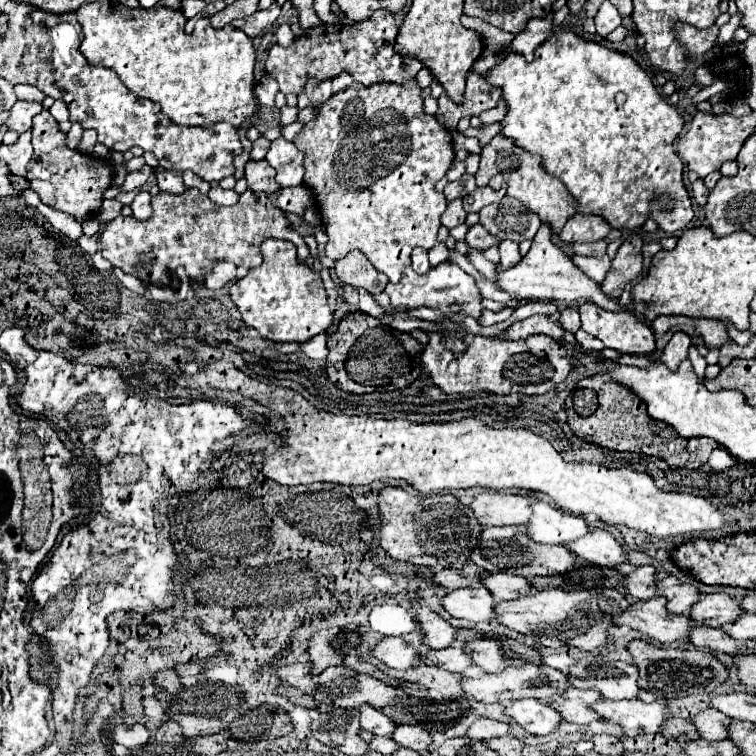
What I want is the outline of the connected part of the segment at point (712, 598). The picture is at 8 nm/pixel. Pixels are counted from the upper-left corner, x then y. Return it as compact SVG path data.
M706 594L690 610L692 620L696 620L700 626L712 626L712 628L726 628L740 614L744 614L742 606L730 594Z

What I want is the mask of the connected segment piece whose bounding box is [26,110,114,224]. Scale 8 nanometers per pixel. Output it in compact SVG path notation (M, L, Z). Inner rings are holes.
M42 110L34 116L32 126L32 146L34 154L28 164L28 182L30 188L40 196L40 200L60 212L72 214L78 224L92 218L92 212L96 212L102 204L102 194L110 188L114 166L110 166L102 158L94 158L90 154L80 154L76 150L70 150L66 146L66 134L58 128L58 122L54 116L50 116L48 110Z

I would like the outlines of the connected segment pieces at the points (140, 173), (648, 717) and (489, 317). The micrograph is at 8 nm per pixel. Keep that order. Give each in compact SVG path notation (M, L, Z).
M146 164L142 170L136 170L136 172L130 172L128 176L126 176L126 180L124 180L124 184L122 184L122 190L136 190L136 188L140 188L146 180L148 180L148 176L152 174L152 168Z
M600 700L594 704L594 710L600 716L606 716L606 720L620 724L626 736L660 732L664 722L670 718L670 708L658 700Z
M508 307L504 308L503 310L497 313L492 312L488 309L484 309L482 311L482 316L480 316L479 323L484 327L488 327L494 324L504 322L512 316L514 311L514 309Z

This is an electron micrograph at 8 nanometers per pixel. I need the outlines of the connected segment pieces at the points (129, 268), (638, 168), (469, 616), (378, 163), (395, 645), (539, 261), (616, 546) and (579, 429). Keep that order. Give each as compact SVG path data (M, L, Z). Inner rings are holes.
M186 188L182 194L170 194L170 192L158 192L152 196L152 216L144 222L136 220L134 216L118 216L106 224L106 230L100 232L102 242L102 256L112 262L112 266L122 268L126 274L132 274L144 282L156 284L156 286L168 286L170 272L176 272L176 268L184 268L186 276L204 280L216 262L234 262L236 266L254 268L260 264L260 244L266 238L284 238L294 242L298 248L298 258L304 262L310 254L304 238L296 232L296 228L290 226L286 214L272 204L268 194L250 192L246 190L240 194L238 202L232 206L218 206L208 196L202 196L196 188Z
M560 30L536 48L532 62L526 62L518 52L508 52L500 64L484 74L484 80L502 88L502 100L508 106L500 122L500 134L512 138L526 152L540 154L542 168L562 180L578 200L578 212L598 214L618 230L636 230L652 218L662 230L678 232L694 218L690 196L682 184L684 164L672 146L682 132L684 120L676 108L656 92L650 76L630 54L608 50L600 42L584 40L570 30ZM618 92L624 94L622 104L616 102Z
M458 588L442 598L442 606L456 618L484 622L494 616L494 596L486 588Z
M408 80L406 84L372 84L372 86L352 84L350 88L332 94L330 100L326 100L322 106L318 106L316 118L312 122L304 124L302 132L294 138L296 148L304 152L304 168L306 168L304 184L308 188L312 188L314 194L316 194L318 210L322 214L322 224L324 224L324 230L328 234L328 244L326 244L324 254L328 258L332 258L332 260L340 260L340 258L344 258L348 252L352 252L356 248L356 250L364 252L366 258L374 264L374 268L384 272L390 278L390 282L398 282L400 276L402 276L402 270L410 266L410 252L412 252L412 248L420 246L420 248L428 250L428 248L434 246L436 234L438 234L438 228L440 228L440 216L442 216L442 212L446 210L446 204L448 204L444 194L436 192L434 186L446 174L448 166L454 160L454 150L452 150L452 144L450 144L452 142L452 134L434 116L424 112L424 100L422 100L420 92L422 92L422 88L418 86L416 80Z
M410 632L396 638L388 636L372 650L372 654L378 660L396 670L408 670L422 664L420 660L422 652L424 652L424 642L420 632Z
M542 224L542 228L538 230L538 234L532 240L532 248L528 250L528 254L518 262L518 266L508 268L508 270L498 270L498 266L490 260L484 258L482 250L474 250L470 248L470 252L466 254L468 262L490 282L494 282L498 288L502 288L508 294L526 298L526 300L588 300L594 302L596 306L604 308L604 310L622 310L620 300L610 300L610 296L606 296L600 288L600 284L596 284L588 274L584 274L568 254L562 252L562 248L558 248L552 242L552 232L546 224Z
M592 530L588 536L582 536L570 544L566 544L576 556L606 568L616 568L620 564L626 564L628 552L622 548L622 544L610 534L608 530Z
M590 376L584 378L580 382L582 388L592 388L598 394L598 410L592 416L578 416L576 412L570 410L568 416L568 426L572 428L572 432L586 440L586 442L594 442L598 446L610 448L610 450L630 450L630 452L644 452L650 456L658 456L662 460L668 462L670 468L688 468L688 470L696 470L700 468L710 452L714 450L714 440L706 440L706 438L682 438L674 432L674 428L670 428L668 424L662 424L654 418L650 418L646 414L644 404L622 384L616 382L608 382L606 376Z

